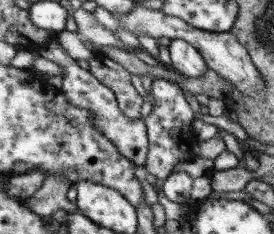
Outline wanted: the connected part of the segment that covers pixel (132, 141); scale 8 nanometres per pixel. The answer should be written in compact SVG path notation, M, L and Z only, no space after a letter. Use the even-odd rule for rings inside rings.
M57 39L51 40L49 44L36 51L43 57L56 65L60 66L63 73L63 96L67 98L69 104L77 108L83 108L93 112L95 116L95 128L99 130L111 143L115 144L116 149L123 157L132 161L137 166L144 165L148 156L149 140L147 139L147 129L142 119L129 119L121 113L118 101L109 87L103 85L96 78L92 78L88 70L83 69L82 63L73 60L65 49L59 46Z

